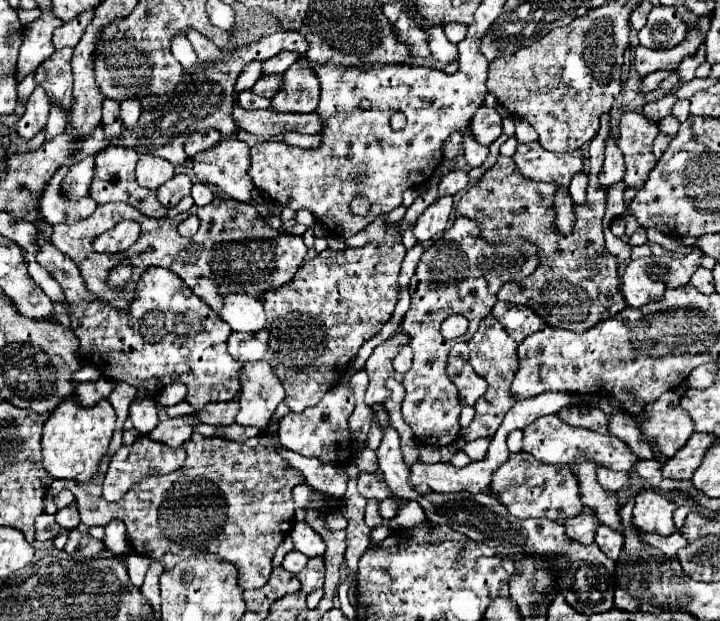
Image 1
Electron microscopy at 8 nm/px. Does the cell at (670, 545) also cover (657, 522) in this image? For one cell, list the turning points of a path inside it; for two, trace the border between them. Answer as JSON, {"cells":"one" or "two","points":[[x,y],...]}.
{"cells":"two","points":[[641,533],[654,533],[669,536],[670,534],[673,534],[675,531],[677,531]]}

